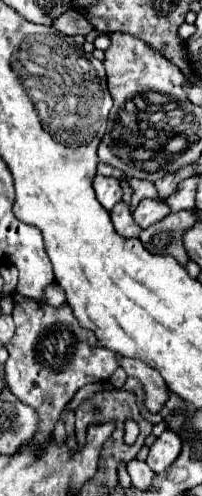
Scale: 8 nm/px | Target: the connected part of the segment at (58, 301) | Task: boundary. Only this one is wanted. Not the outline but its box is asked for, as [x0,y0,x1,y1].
[38,282,66,306]

